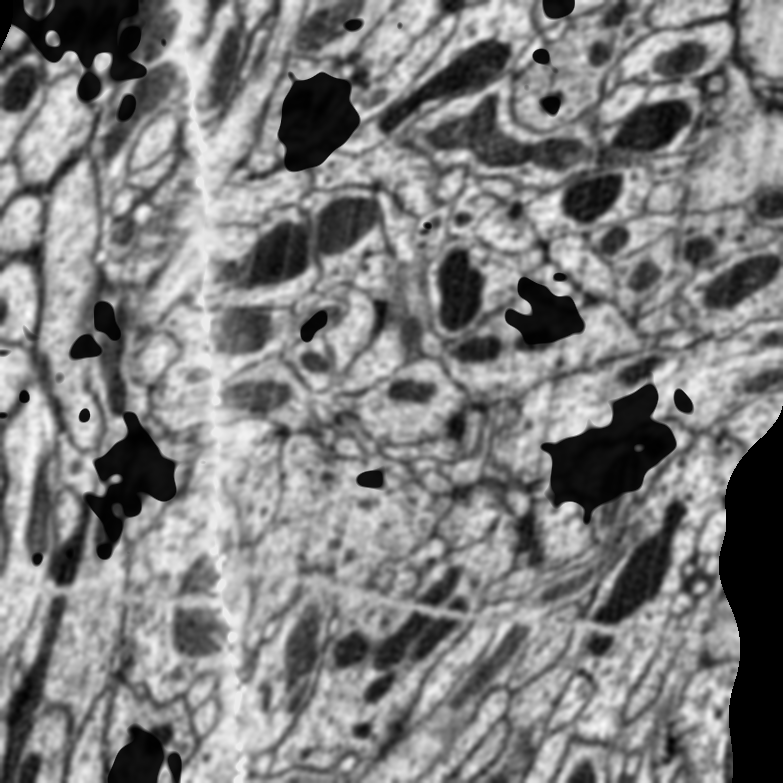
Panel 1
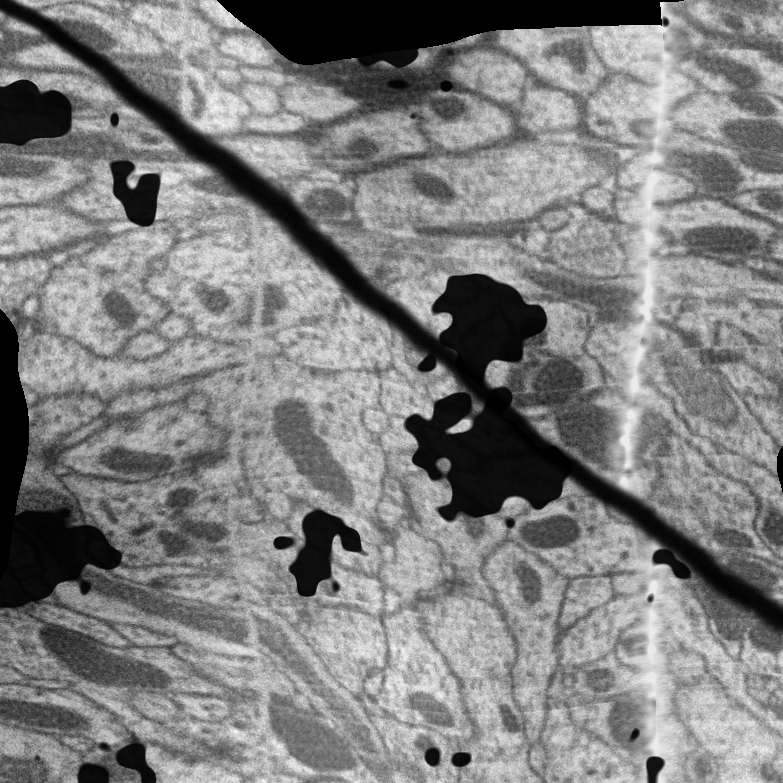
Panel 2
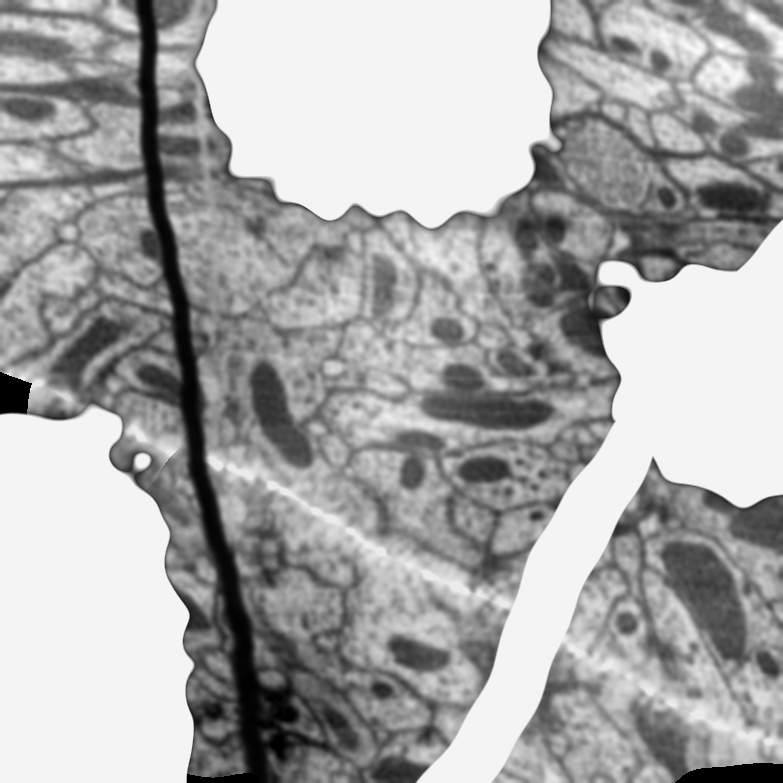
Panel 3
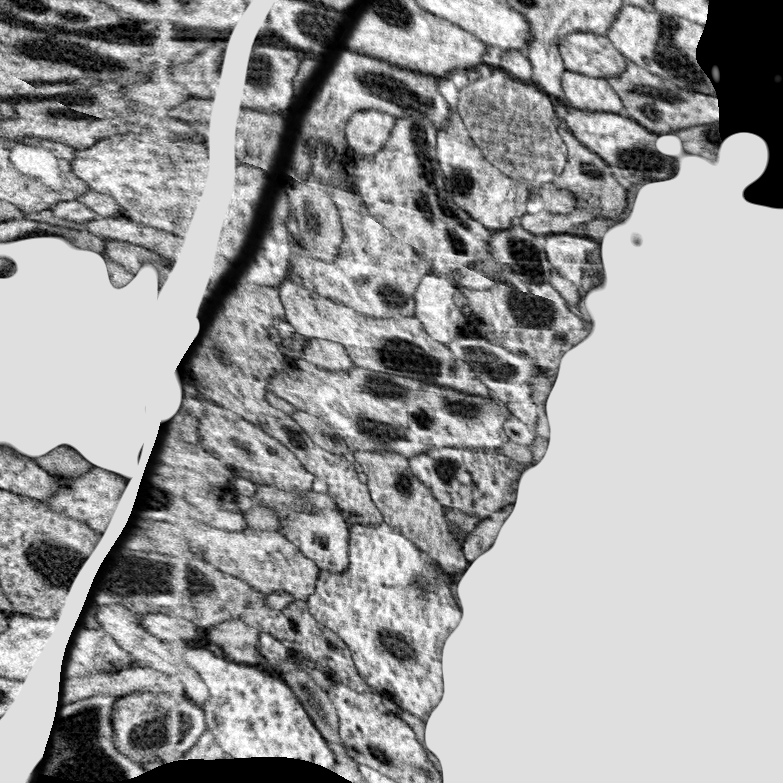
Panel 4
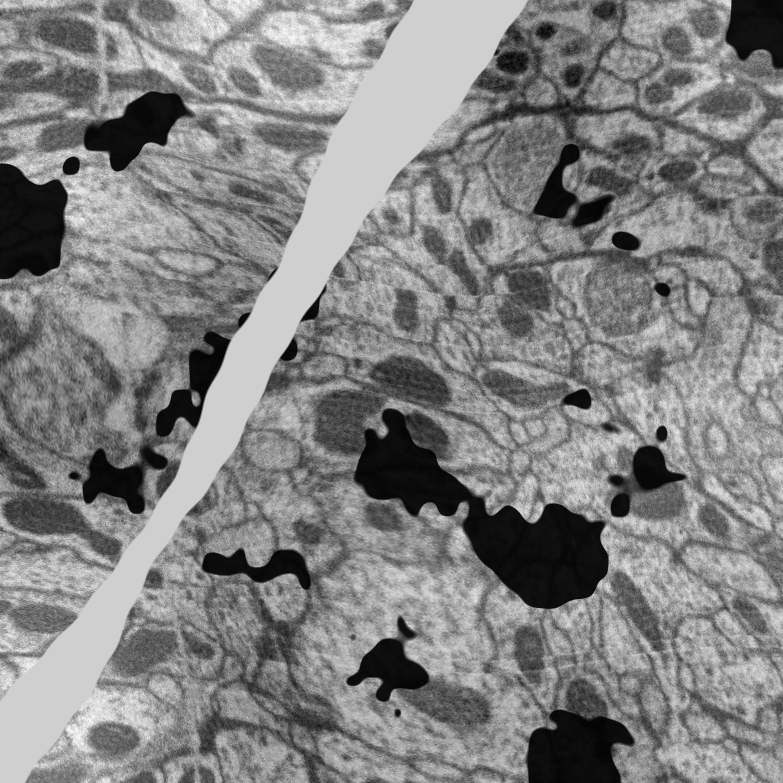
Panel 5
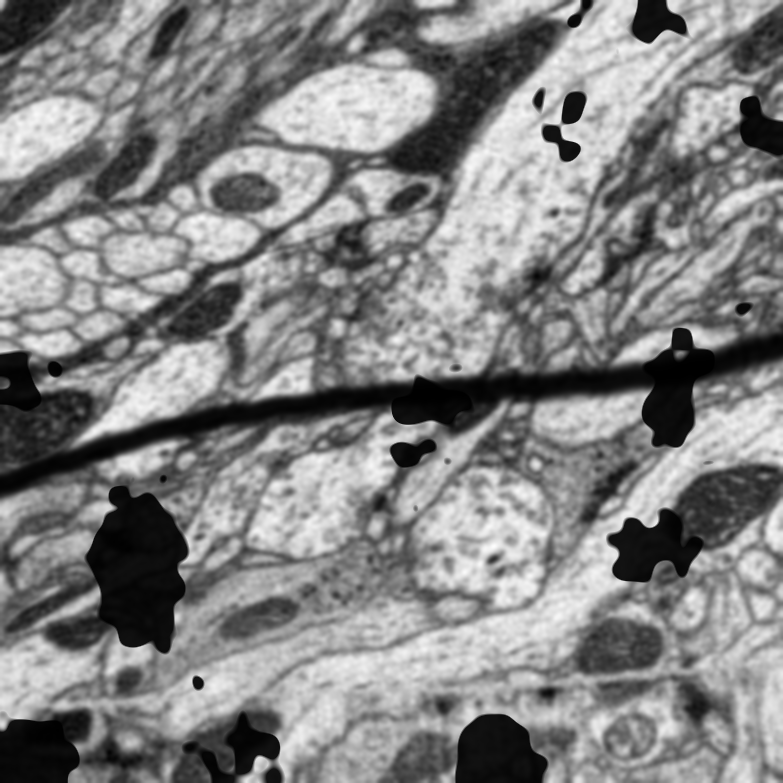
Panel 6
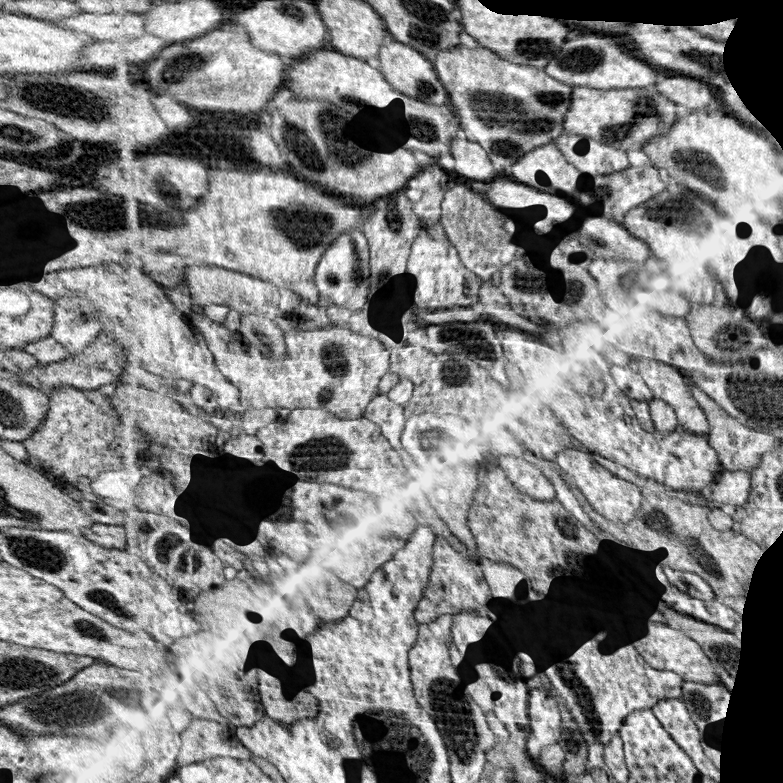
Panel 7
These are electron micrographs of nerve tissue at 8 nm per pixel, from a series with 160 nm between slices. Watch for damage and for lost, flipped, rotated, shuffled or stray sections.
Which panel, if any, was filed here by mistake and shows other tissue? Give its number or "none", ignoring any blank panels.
6

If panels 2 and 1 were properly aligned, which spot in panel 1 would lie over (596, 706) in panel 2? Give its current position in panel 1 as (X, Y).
(675, 282)

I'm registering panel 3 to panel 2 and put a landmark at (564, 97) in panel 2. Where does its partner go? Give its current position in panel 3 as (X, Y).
(601, 10)

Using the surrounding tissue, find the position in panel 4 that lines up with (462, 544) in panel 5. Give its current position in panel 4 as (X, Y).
(445, 528)

